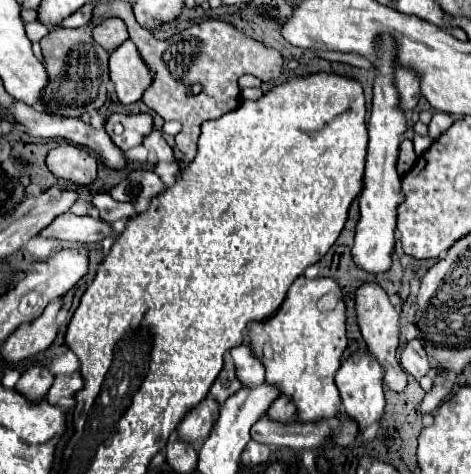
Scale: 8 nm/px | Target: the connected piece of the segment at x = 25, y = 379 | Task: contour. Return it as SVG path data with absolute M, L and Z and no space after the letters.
M34 365L34 367L30 367L30 369L18 379L16 391L20 391L22 395L26 395L28 399L34 399L34 401L36 401L36 399L42 399L42 397L48 393L52 381L54 381L54 373L52 373L48 367L44 367L44 365Z

